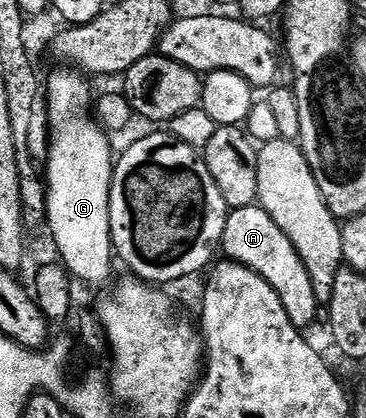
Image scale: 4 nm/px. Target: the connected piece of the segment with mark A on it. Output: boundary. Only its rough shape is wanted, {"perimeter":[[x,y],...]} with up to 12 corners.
{"perimeter":[[258,205],[227,216],[221,251],[255,271],[300,329],[318,317],[313,281]]}

